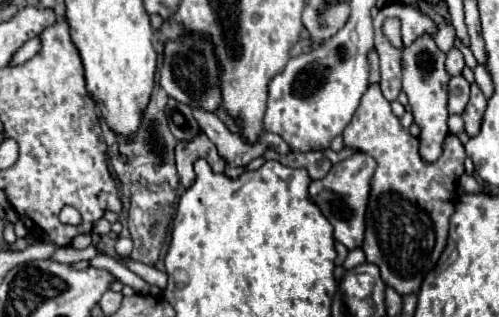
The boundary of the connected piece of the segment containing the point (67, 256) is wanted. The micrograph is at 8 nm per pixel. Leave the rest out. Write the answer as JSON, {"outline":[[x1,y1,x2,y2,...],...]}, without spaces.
{"outline":[[66,246,66,248,58,248,50,260,56,260,56,262,62,262,62,264,72,264,72,262,78,262,78,260,90,260,98,254,98,250,94,246,88,246,84,250,74,250,72,246]]}

